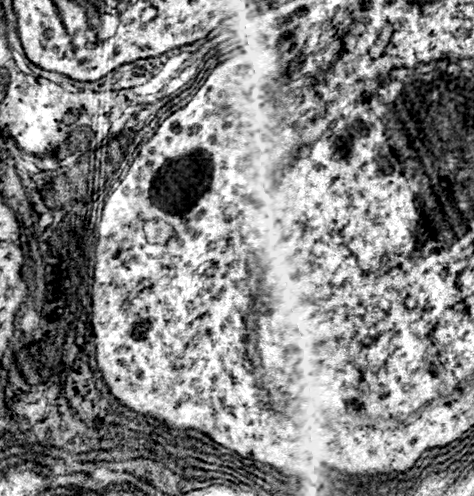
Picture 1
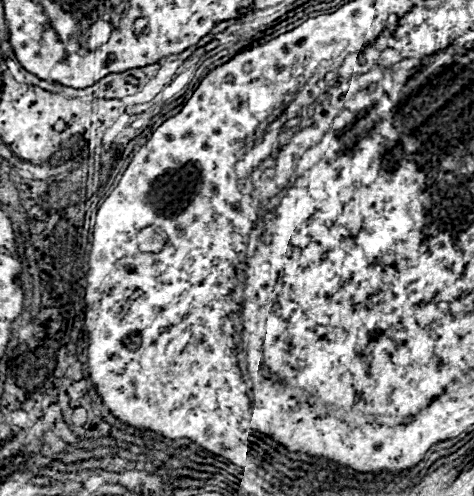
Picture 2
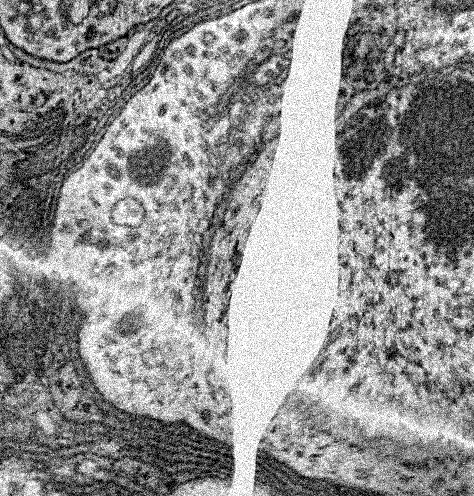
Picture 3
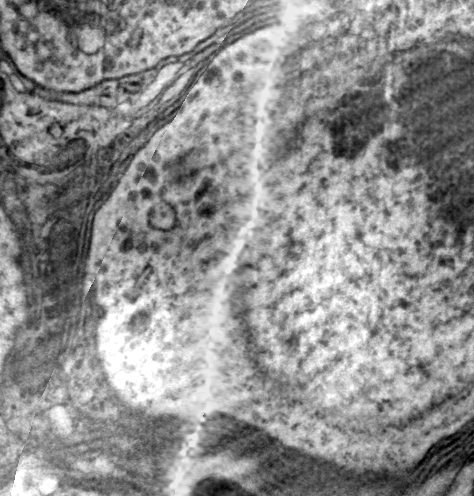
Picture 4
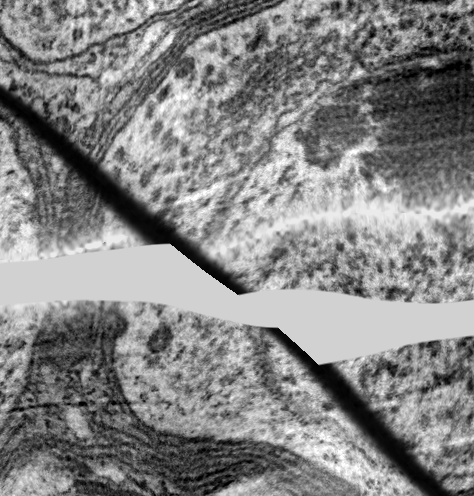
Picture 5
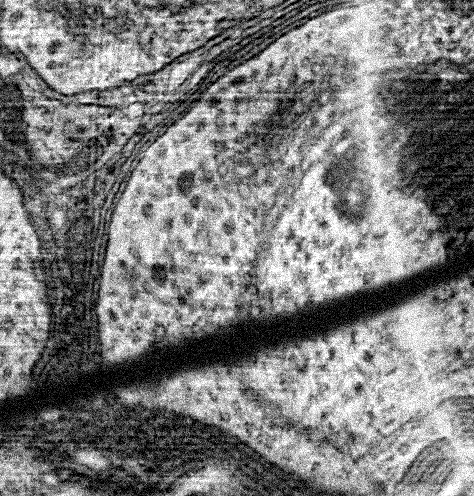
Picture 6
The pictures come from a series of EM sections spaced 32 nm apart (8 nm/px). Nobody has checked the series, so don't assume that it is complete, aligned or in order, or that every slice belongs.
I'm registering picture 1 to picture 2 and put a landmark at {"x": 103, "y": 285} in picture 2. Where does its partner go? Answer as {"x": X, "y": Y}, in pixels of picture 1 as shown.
{"x": 109, "y": 278}

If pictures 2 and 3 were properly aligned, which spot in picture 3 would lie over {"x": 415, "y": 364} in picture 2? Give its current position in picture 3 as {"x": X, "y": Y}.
{"x": 437, "y": 385}

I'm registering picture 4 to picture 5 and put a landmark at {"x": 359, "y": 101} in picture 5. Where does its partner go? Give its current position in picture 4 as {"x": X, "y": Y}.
{"x": 384, "y": 85}

